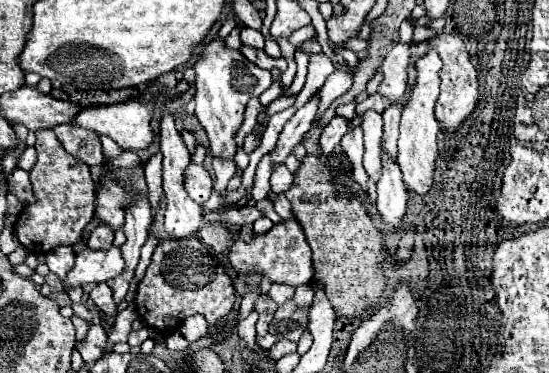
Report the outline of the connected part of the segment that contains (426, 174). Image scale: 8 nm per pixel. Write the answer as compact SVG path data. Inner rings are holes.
M430 50L426 56L422 56L416 62L418 80L412 86L412 96L410 96L410 102L402 110L402 122L400 122L398 166L402 170L404 188L408 192L414 192L414 194L420 194L420 196L424 196L432 188L434 168L436 168L436 160L438 160L436 136L440 132L440 126L434 118L434 102L438 98L438 88L440 88L440 78L438 78L440 68L442 68L442 60L436 56L434 50Z

